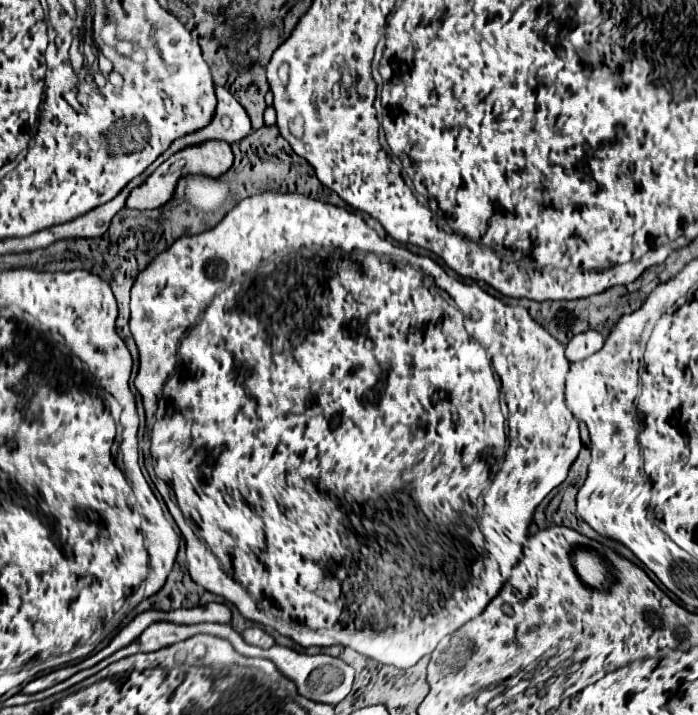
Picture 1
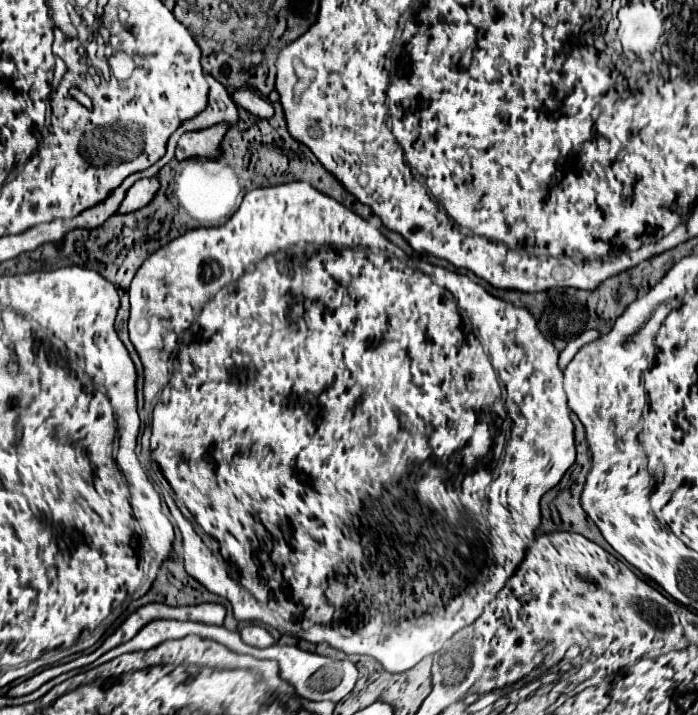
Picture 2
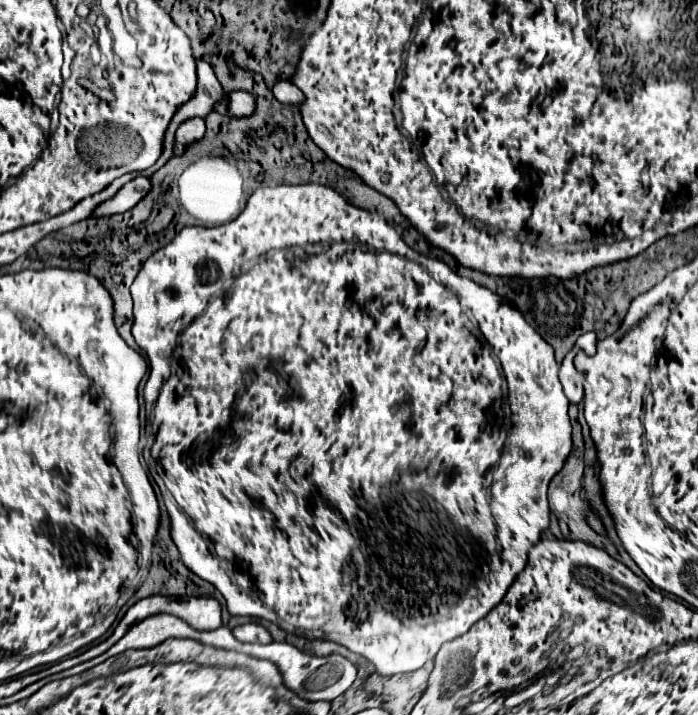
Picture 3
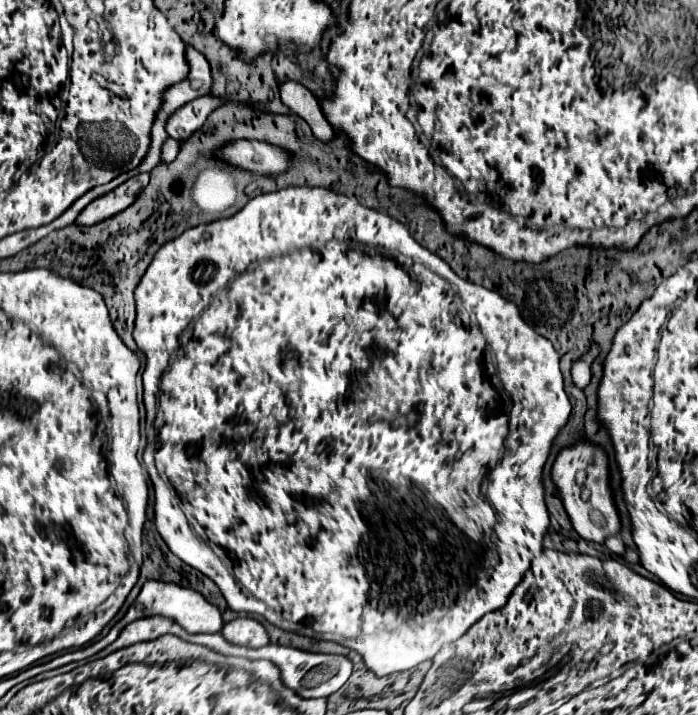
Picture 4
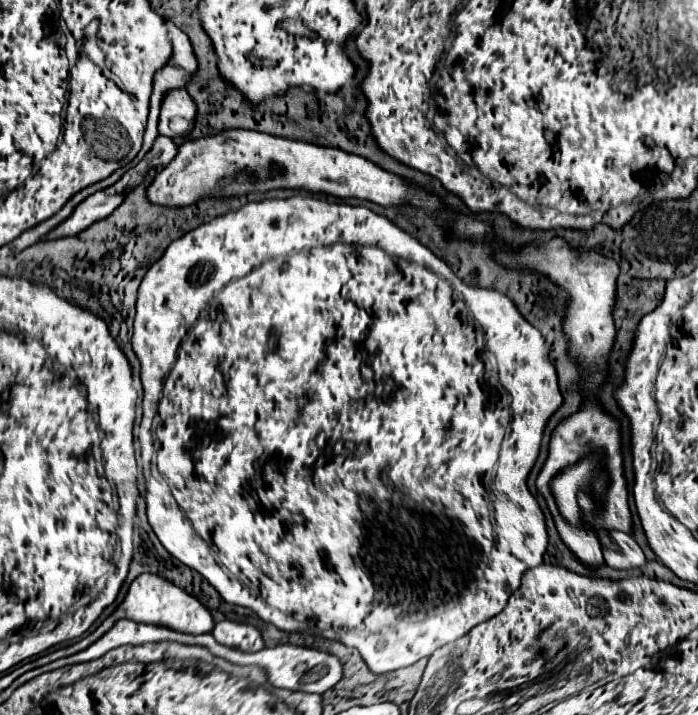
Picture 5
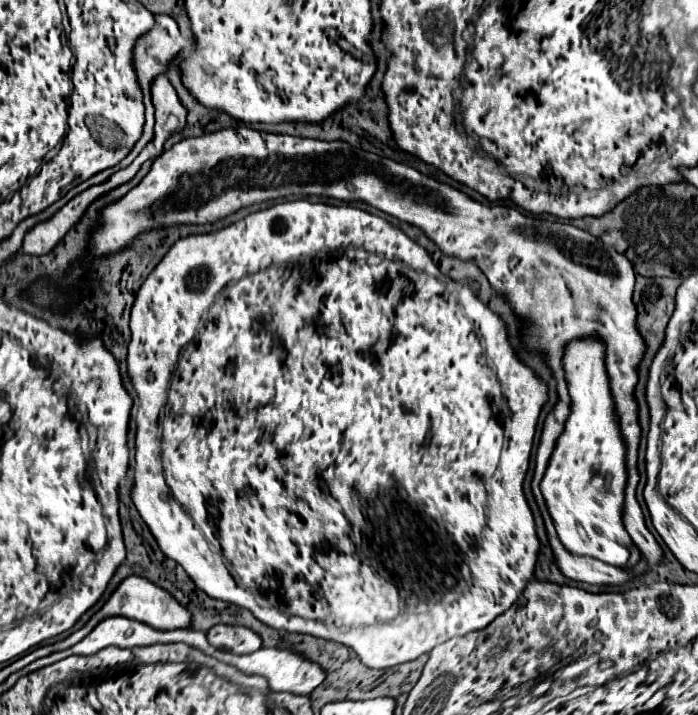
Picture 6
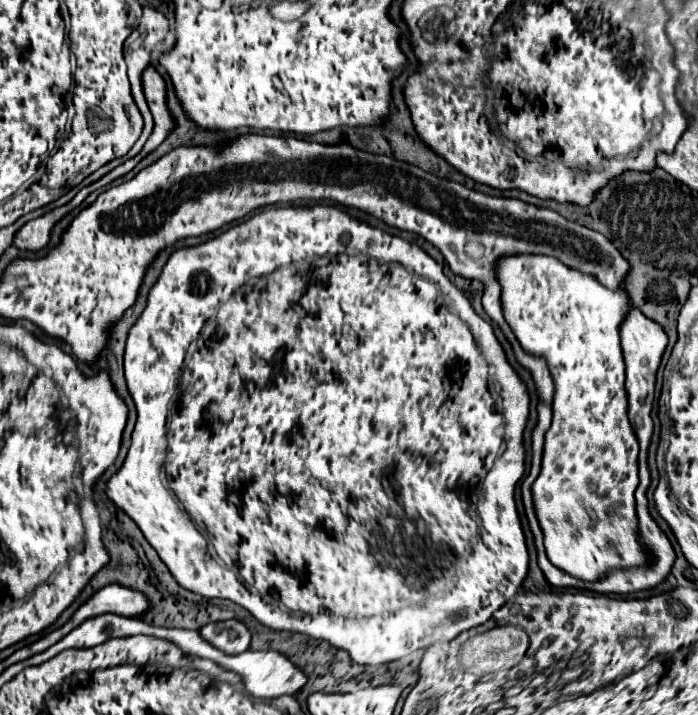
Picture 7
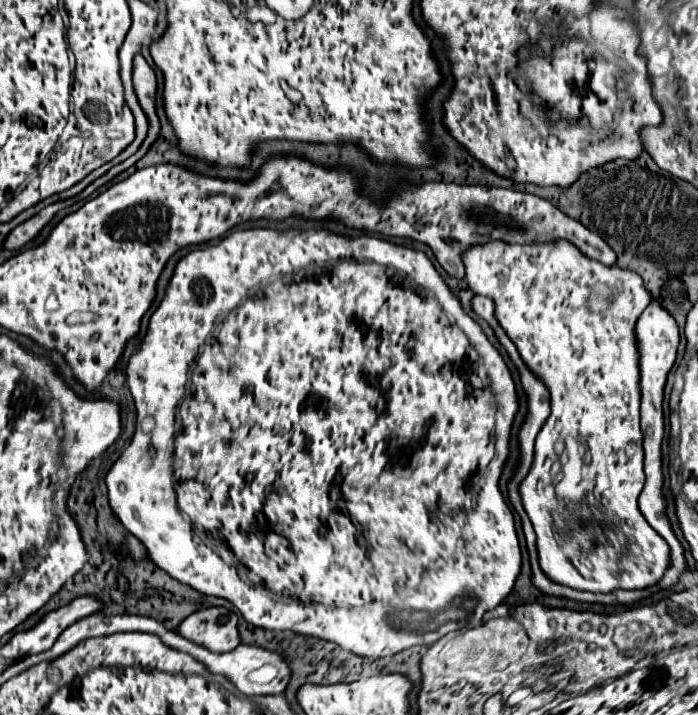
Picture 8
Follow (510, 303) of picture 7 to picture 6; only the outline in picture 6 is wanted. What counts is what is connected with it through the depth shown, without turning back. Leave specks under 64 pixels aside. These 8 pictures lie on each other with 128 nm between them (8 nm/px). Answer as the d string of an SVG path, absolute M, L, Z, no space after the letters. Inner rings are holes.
M596 338L588 340L574 340L568 344L564 354L564 370L570 384L570 396L572 396L572 414L566 422L564 434L558 438L556 448L552 452L548 470L542 478L540 490L544 494L546 506L550 510L550 516L554 520L556 532L564 546L580 556L596 556L598 560L604 560L612 566L624 566L630 558L630 536L622 524L622 504L624 504L624 484L626 484L626 448L620 436L618 416L614 412L612 394L608 388L608 376L604 368L604 344Z

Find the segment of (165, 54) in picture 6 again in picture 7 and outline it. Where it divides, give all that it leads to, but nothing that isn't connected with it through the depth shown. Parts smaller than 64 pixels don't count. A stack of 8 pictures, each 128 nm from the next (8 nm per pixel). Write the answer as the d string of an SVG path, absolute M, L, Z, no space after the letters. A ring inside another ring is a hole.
M144 8L140 26L124 42L124 58L128 64L128 78L132 84L132 96L144 116L144 132L148 132L148 134L152 134L154 120L152 120L152 116L148 112L148 104L144 100L142 72L150 64L150 54L156 48L162 48L162 44L168 40L170 40L168 18L154 8Z

